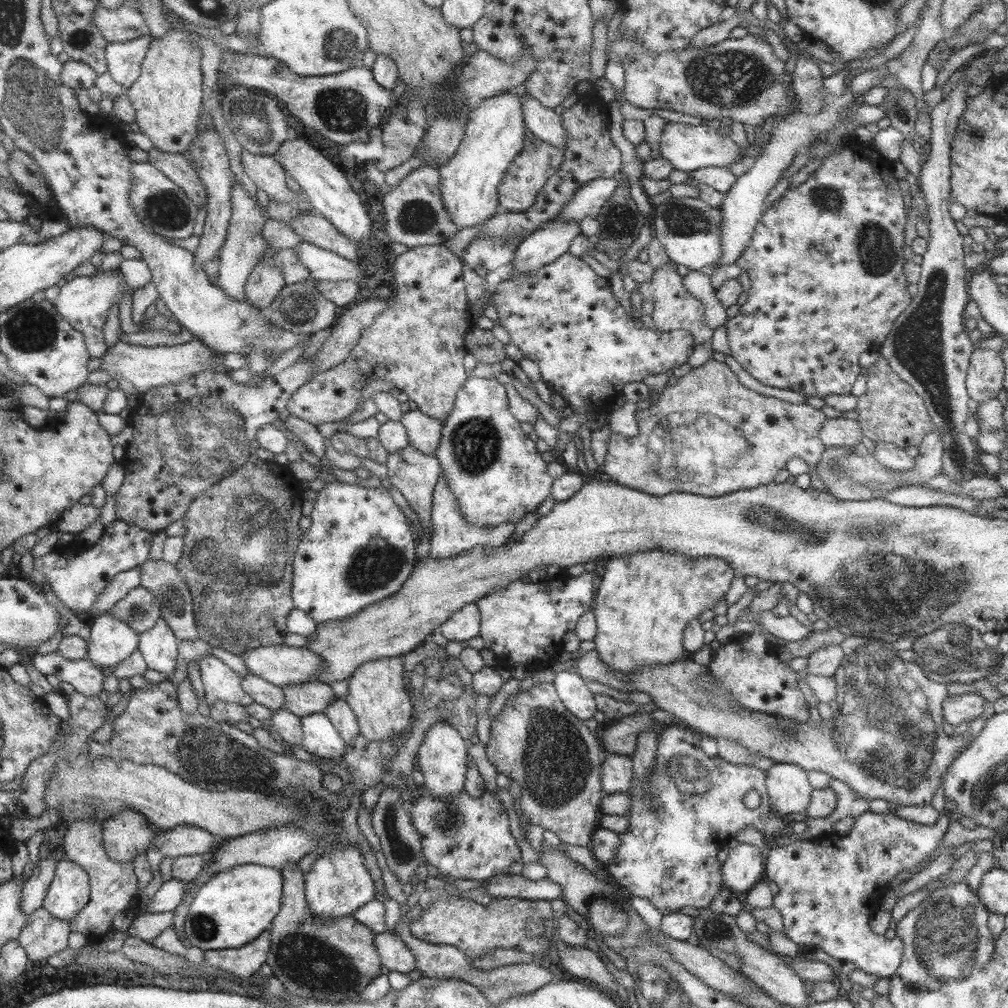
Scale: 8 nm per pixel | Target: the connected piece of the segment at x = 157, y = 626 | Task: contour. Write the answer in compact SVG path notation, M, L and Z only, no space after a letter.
M161 619L153 624L153 628L140 634L140 647L137 651L141 654L145 668L157 670L171 679L177 657L177 646L180 640Z

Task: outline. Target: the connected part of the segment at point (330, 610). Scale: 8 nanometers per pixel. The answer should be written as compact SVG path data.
M331 480L316 493L314 501L309 516L310 526L297 545L292 560L292 602L295 609L307 614L316 624L333 624L347 620L369 604L400 591L415 564L415 540L385 487L380 484L375 488L365 488Z

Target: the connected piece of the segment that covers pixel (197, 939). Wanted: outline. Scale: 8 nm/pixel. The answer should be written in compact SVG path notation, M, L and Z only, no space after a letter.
M245 864L216 872L195 891L183 920L183 934L190 946L203 951L243 947L275 919L283 902L283 876L279 869Z

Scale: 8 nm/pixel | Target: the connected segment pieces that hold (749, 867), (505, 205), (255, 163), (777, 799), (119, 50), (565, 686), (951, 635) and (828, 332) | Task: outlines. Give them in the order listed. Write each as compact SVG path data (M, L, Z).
M739 843L728 852L720 868L722 884L736 895L755 886L763 872L763 854L752 844Z
M526 132L524 150L516 156L511 166L504 174L503 182L498 190L498 204L500 212L523 212L536 202L536 196L540 193L541 188L552 177L559 164L564 161L564 152L561 148L555 148L538 140L531 132Z
M241 149L239 158L243 172L255 187L265 192L269 199L278 203L293 203L302 211L311 212L311 204L303 195L289 191L285 184L284 170L273 156L257 156Z
M775 763L766 770L766 791L773 813L782 817L805 812L811 800L812 786L796 764Z
M150 35L142 36L127 42L109 43L107 47L108 71L125 89L139 76L150 38Z
M561 671L555 673L553 682L557 696L563 702L562 707L568 709L578 720L594 718L595 701L593 693L587 689L585 681L576 673Z
M949 623L933 632L918 636L911 646L916 654L913 663L919 664L929 680L943 682L948 690L950 683L961 680L963 683L985 679L998 672L1002 656L989 648L981 640L979 632L960 623Z
M841 150L825 156L821 166L811 172L803 184L795 189L786 190L783 196L770 207L765 208L760 222L753 230L752 242L735 262L741 270L746 272L750 280L750 289L746 291L746 301L739 307L738 314L724 324L730 355L745 372L748 372L764 386L791 390L803 397L822 398L827 395L849 395L849 388L853 386L853 382L859 374L857 356L863 350L877 351L888 332L895 326L896 319L912 302L911 296L907 294L906 276L903 276L903 240L905 240L903 238L903 228L905 228L905 212L903 210L905 210L905 202L897 188L897 180L891 176L891 164L887 164L887 159L879 158L877 162L873 162L873 168L871 166L867 168L867 164L857 158L859 156L849 150Z

